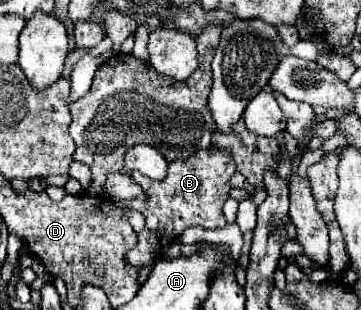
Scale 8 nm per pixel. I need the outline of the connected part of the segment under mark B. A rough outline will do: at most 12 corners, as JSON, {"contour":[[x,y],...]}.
{"contour":[[208,148],[164,180],[132,172],[146,226],[126,254],[152,266],[190,226],[226,224],[236,164]]}

